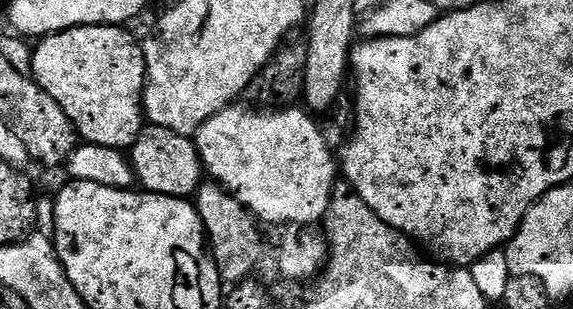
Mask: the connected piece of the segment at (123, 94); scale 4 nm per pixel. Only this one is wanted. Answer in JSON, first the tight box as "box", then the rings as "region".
{"box":[29,25,146,149],"region":[[[122,25],[113,27],[77,27],[76,29],[68,29],[55,35],[39,38],[37,43],[38,48],[37,45],[33,48],[30,61],[29,70],[32,72],[32,78],[35,83],[40,85],[40,89],[44,89],[44,93],[48,93],[48,97],[52,97],[52,101],[56,101],[56,105],[60,105],[60,109],[64,109],[64,113],[68,113],[68,121],[72,121],[74,130],[78,132],[79,140],[83,144],[94,143],[97,147],[116,147],[119,149],[133,147],[144,126],[142,94],[146,88],[146,58],[142,52],[143,44],[134,40],[134,35],[130,32],[130,29]]]}

